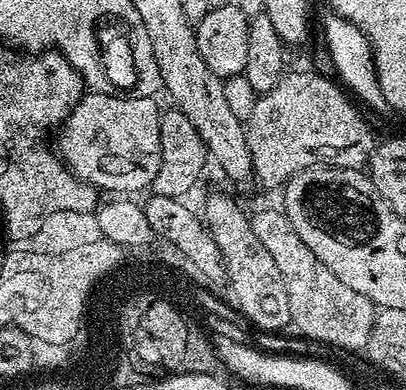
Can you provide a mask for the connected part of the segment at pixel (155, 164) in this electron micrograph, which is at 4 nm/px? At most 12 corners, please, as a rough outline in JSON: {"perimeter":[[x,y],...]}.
{"perimeter":[[86,93],[58,129],[73,175],[113,194],[160,170],[154,97]]}

